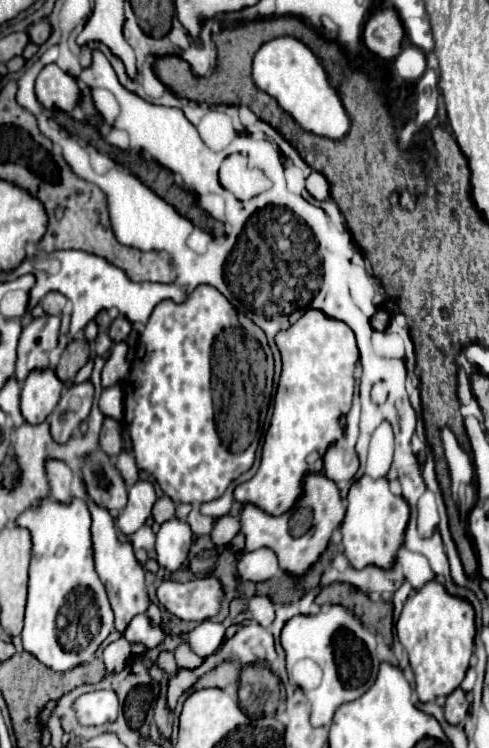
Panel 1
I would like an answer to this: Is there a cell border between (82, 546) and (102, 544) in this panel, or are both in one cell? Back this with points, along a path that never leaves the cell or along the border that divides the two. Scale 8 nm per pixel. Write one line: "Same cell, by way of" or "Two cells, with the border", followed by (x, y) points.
Two cells, with the border (88, 502), (92, 516), (91, 534), (95, 570), (105, 587), (109, 602), (111, 603), (111, 608), (114, 612), (114, 623)

